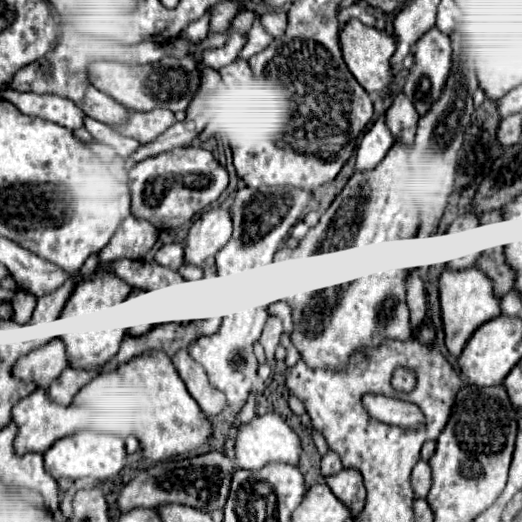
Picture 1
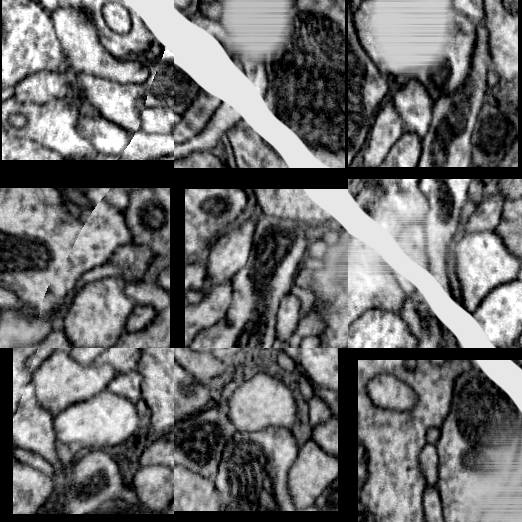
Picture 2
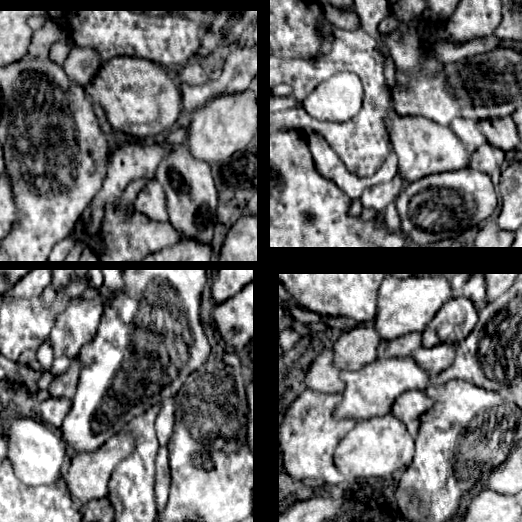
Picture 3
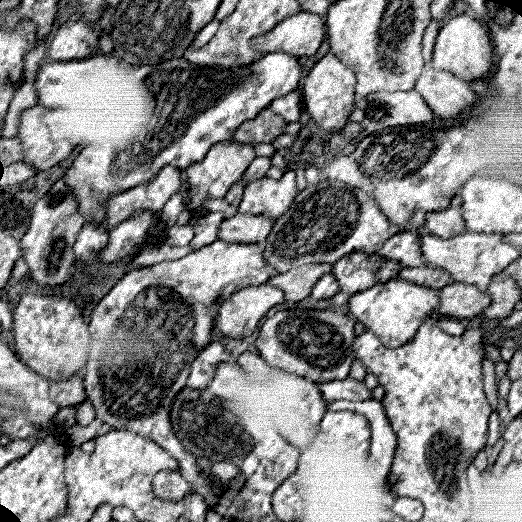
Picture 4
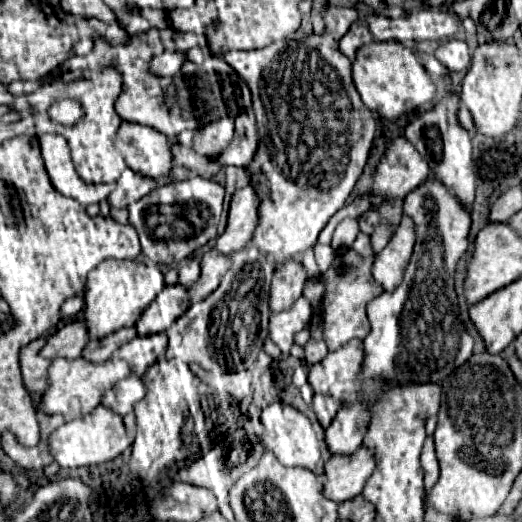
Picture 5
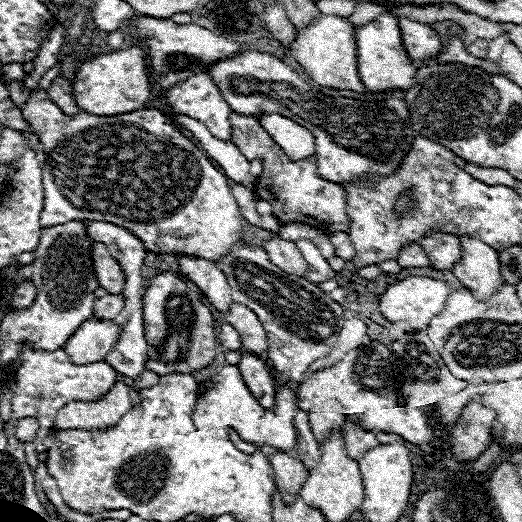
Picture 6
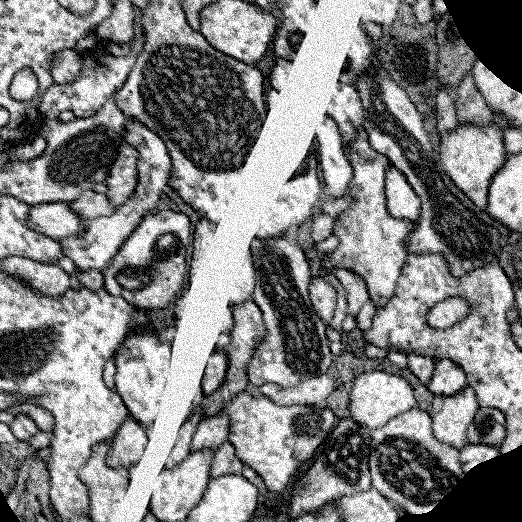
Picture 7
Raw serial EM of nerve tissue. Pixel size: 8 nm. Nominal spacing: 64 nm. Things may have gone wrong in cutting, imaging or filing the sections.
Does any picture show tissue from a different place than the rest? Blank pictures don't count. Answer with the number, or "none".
none

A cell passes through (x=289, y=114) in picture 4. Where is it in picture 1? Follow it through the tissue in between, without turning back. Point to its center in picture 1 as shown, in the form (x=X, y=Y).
(x=332, y=465)

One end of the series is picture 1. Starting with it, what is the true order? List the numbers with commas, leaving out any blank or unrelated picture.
1, 2, 7, 6, 5, 4, 3

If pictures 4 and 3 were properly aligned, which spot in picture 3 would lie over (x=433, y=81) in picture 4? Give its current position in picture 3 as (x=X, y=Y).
(x=495, y=518)

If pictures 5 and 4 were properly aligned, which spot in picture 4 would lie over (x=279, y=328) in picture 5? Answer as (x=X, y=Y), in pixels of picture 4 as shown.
(x=283, y=195)

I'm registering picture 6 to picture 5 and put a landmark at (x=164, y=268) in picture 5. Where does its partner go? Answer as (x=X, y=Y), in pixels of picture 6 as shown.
(x=219, y=358)

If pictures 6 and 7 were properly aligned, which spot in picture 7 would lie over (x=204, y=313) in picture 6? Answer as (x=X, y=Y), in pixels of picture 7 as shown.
(x=184, y=269)

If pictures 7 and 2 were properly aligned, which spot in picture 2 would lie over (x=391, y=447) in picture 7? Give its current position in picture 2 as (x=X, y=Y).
(x=251, y=457)

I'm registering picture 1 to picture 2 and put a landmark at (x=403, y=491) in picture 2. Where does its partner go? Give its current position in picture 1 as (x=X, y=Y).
(x=399, y=506)

